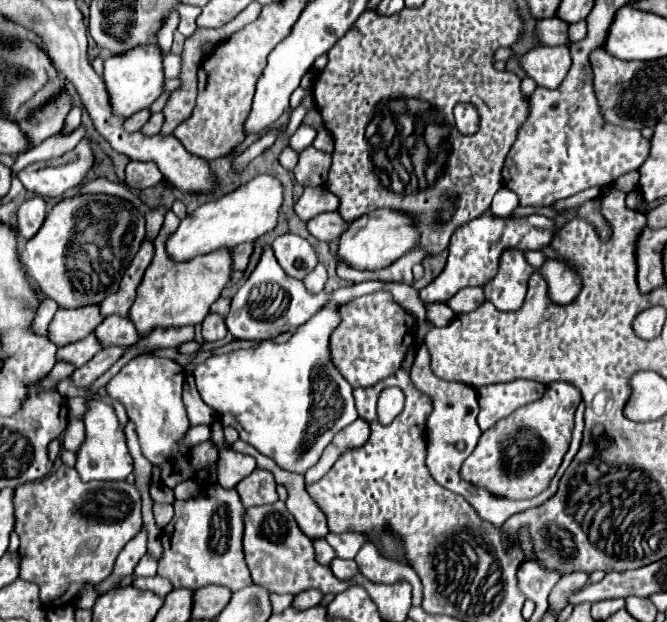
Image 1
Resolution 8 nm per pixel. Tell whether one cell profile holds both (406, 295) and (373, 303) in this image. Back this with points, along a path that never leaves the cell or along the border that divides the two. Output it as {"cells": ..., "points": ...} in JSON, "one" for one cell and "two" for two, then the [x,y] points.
{"cells":"two","points":[[339,305],[351,302],[363,295],[377,291],[388,291],[392,293],[392,296],[410,314],[419,319]]}

